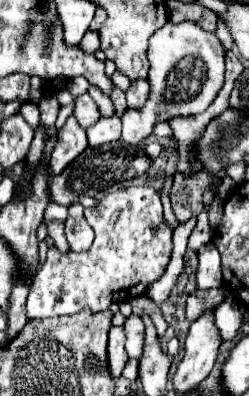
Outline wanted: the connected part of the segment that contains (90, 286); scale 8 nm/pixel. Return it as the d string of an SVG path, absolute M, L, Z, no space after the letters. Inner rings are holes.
M130 186L114 194L108 194L98 202L96 210L84 210L84 218L96 232L94 244L90 246L90 250L82 254L74 252L60 254L56 248L48 250L46 262L42 264L42 268L38 268L30 284L30 294L26 302L30 318L73 315L83 308L89 308L92 313L97 313L106 310L112 302L122 302L140 296L154 280L158 280L164 274L172 254L172 230L164 222L162 202L154 188Z

